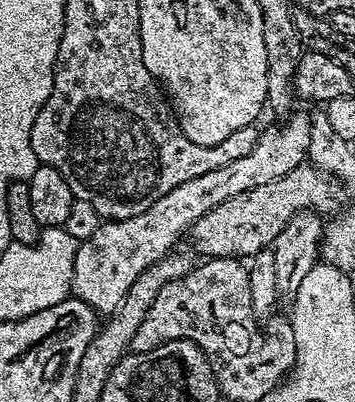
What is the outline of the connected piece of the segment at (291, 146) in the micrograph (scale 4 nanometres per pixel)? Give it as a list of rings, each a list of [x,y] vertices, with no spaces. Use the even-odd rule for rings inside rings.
[[[307,113],[294,115],[284,118],[280,122],[284,122],[280,127],[271,127],[268,131],[260,130],[257,145],[253,145],[253,149],[249,149],[245,157],[237,157],[237,161],[229,161],[209,173],[201,173],[201,177],[193,177],[193,181],[185,181],[185,185],[177,185],[177,189],[169,189],[169,193],[153,201],[153,205],[149,205],[145,213],[137,213],[137,217],[128,219],[100,222],[97,233],[80,242],[71,282],[74,298],[85,301],[97,313],[116,311],[125,301],[133,281],[137,281],[137,277],[141,277],[145,269],[149,269],[166,255],[172,254],[176,250],[175,242],[182,237],[183,231],[188,232],[194,228],[195,222],[205,217],[209,209],[217,209],[221,201],[229,201],[229,197],[237,197],[237,193],[245,193],[245,189],[257,189],[257,185],[269,185],[269,181],[277,181],[277,177],[285,177],[285,173],[304,166],[308,158],[311,116]]]

